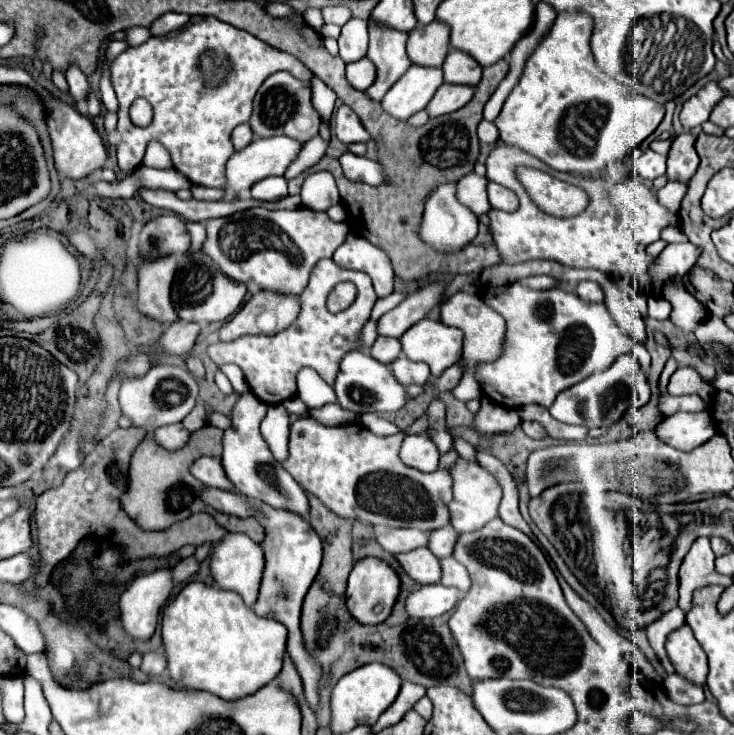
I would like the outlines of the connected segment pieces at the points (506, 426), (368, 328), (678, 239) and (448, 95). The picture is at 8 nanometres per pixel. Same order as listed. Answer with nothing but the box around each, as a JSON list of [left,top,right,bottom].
[[474,396,520,432],[362,320,378,348],[662,228,688,243],[426,84,476,116]]

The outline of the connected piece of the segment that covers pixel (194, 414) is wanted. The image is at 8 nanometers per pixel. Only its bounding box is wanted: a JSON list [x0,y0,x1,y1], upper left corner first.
[182,402,206,432]

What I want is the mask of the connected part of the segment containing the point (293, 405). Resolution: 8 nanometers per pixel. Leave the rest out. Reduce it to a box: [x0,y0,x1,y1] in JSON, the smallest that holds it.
[282,396,308,416]

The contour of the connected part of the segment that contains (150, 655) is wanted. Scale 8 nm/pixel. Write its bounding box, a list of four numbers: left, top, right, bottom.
[140,652,166,676]

